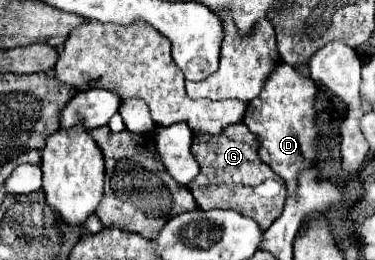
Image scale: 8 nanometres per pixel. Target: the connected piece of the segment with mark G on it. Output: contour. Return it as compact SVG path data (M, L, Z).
M235 124L223 132L223 136L195 136L191 152L195 160L201 166L199 176L191 182L189 190L195 196L195 202L203 210L211 208L231 208L239 214L253 218L261 230L267 230L283 212L285 206L285 194L277 194L275 198L263 198L255 194L255 188L263 184L267 178L275 178L277 174L259 160L257 154L259 142L251 132L245 128L245 124Z

